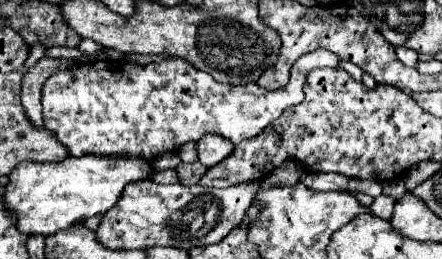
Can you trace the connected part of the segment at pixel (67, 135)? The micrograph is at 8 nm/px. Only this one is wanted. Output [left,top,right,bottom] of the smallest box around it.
[42,50,340,160]

